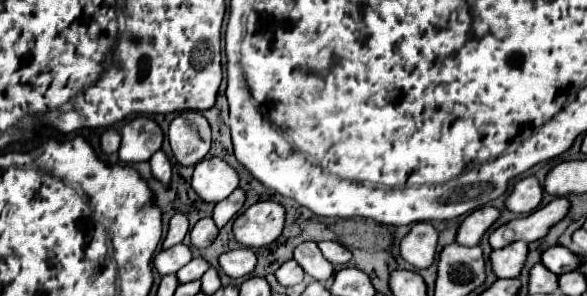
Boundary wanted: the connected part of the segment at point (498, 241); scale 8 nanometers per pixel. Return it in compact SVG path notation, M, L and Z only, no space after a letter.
M556 198L548 206L538 208L530 216L518 218L508 222L506 226L500 226L490 234L490 246L492 248L504 248L516 240L524 242L536 242L548 234L548 230L566 218L570 210L568 198Z

